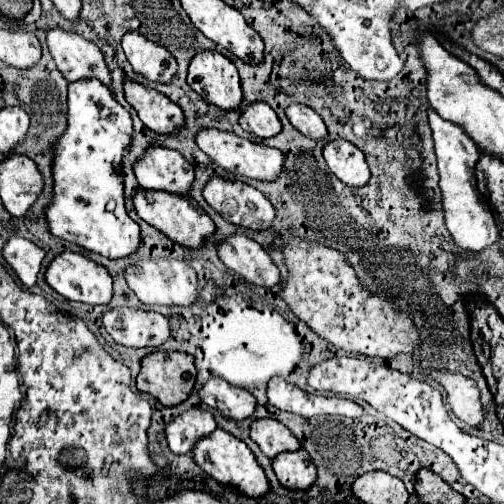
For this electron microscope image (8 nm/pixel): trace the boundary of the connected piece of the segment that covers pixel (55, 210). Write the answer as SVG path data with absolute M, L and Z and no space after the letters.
M81 80L69 84L69 110L67 110L67 132L63 140L55 144L55 196L47 208L49 230L53 236L83 246L105 258L127 258L141 248L141 228L133 222L125 208L123 196L123 156L131 148L133 122L129 112L113 98L111 90L103 88L99 80Z

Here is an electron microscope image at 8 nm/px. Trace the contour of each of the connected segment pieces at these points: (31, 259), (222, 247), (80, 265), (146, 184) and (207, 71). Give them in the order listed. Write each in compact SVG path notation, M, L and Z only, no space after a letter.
M15 236L3 246L3 258L15 270L17 278L27 288L31 288L37 282L37 274L41 270L41 262L45 258L45 250L39 248L37 244L33 244L31 240Z
M235 234L219 244L219 258L235 274L243 276L247 282L273 288L281 282L279 268L273 264L271 256L251 238Z
M75 252L59 254L49 264L49 268L45 272L45 280L55 292L65 296L67 300L85 302L85 304L91 304L91 306L105 306L113 298L113 278L107 272L107 268L89 260L89 258L85 258L85 256L81 256L81 254L75 254Z
M149 148L135 164L135 176L145 190L161 190L179 196L187 196L195 180L193 166L179 152L169 148Z
M199 52L189 64L187 84L207 102L225 112L243 102L241 82L233 62L219 52Z

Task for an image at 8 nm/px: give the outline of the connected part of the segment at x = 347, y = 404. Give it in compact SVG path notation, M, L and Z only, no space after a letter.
M279 376L269 380L267 396L275 408L299 414L303 418L313 418L313 416L321 416L321 414L341 414L341 416L357 418L363 414L363 408L351 400L309 394L309 392L285 382Z

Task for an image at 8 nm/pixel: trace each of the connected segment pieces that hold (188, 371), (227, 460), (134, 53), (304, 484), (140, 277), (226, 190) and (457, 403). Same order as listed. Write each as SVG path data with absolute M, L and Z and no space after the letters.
M153 352L143 358L137 376L139 392L151 394L163 406L185 402L195 386L195 358L181 352Z
M217 428L211 436L203 438L199 444L195 444L195 462L211 476L215 478L219 484L225 484L225 486L231 486L235 488L237 492L241 492L243 496L249 496L249 498L261 498L265 496L271 486L267 482L267 476L263 472L263 468L259 466L259 462L255 460L253 452L247 448L245 442L241 442L239 438L231 436L229 432Z
M127 32L121 40L123 52L133 70L151 82L167 84L177 74L177 62L163 46L149 42L137 32Z
M305 450L283 452L273 460L273 470L281 486L291 490L309 490L317 480L317 470Z
M145 260L127 268L127 284L145 306L183 306L191 308L199 300L197 272L181 260Z
M213 176L203 188L203 198L225 220L241 228L251 228L255 232L261 232L273 226L275 220L273 204L259 190L239 180L233 182Z
M429 372L431 378L435 378L449 396L449 404L457 418L467 422L469 426L479 426L483 420L483 408L479 402L479 390L477 384L471 378L461 376L459 372Z

